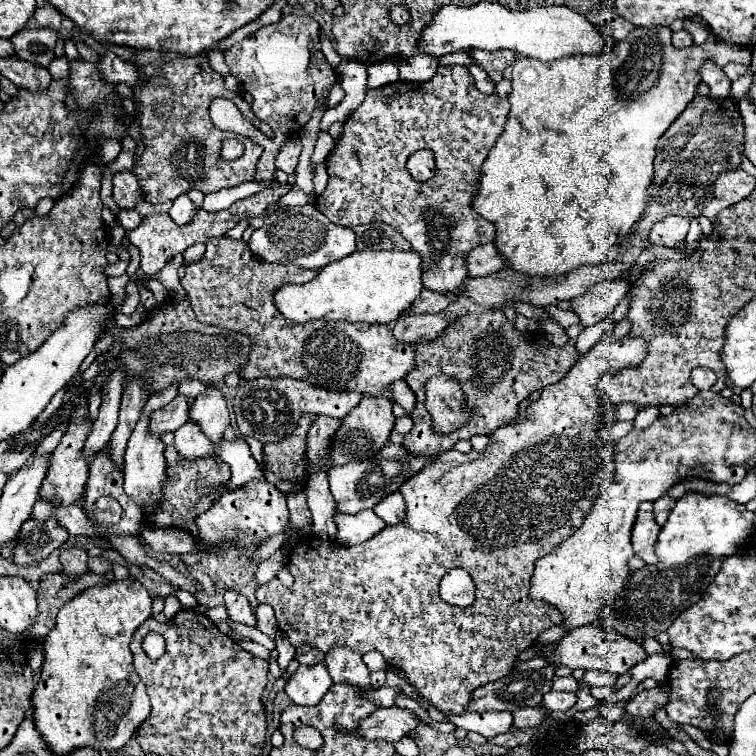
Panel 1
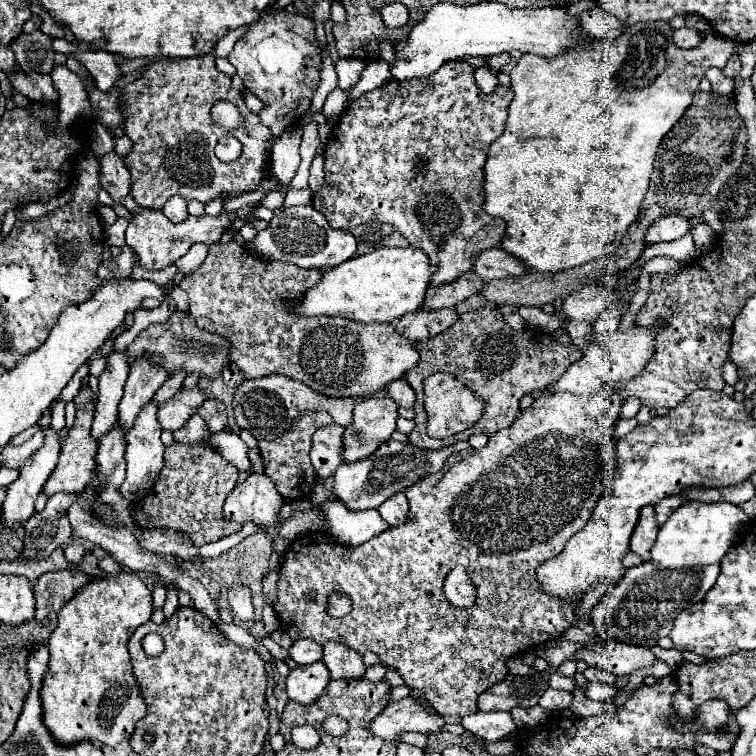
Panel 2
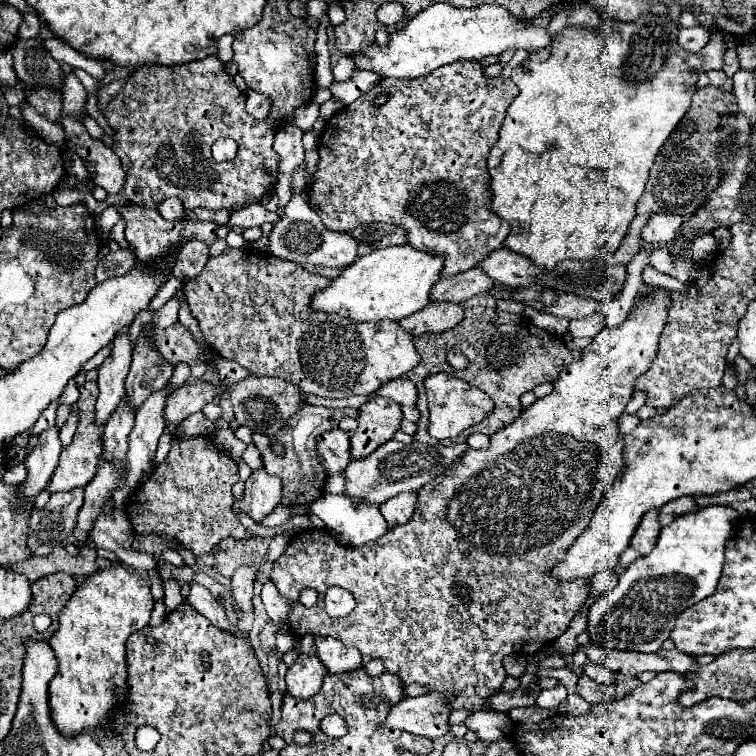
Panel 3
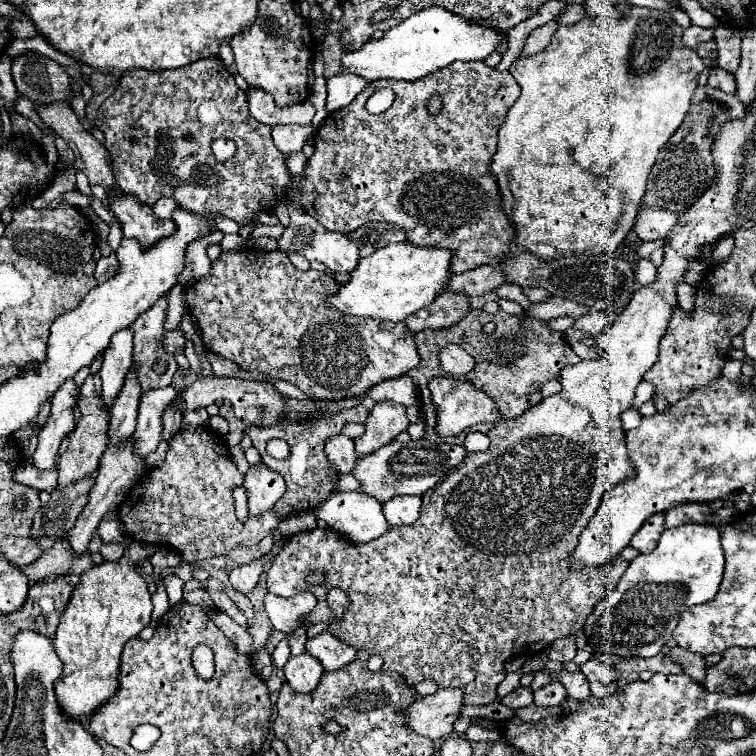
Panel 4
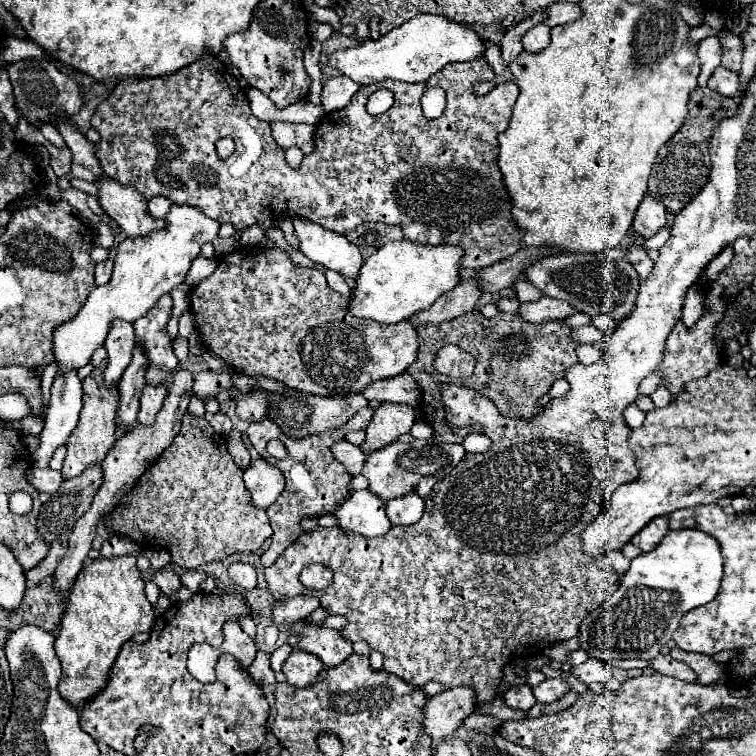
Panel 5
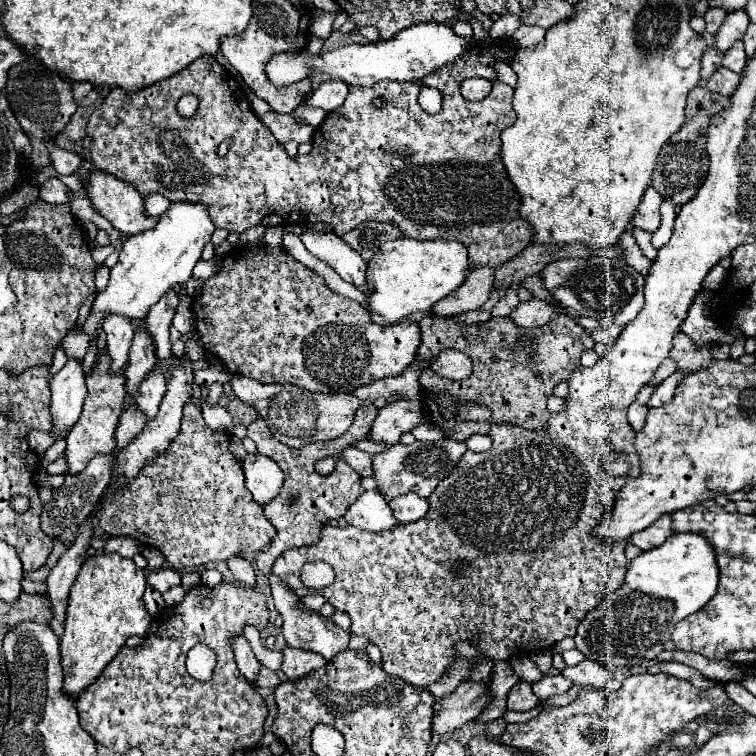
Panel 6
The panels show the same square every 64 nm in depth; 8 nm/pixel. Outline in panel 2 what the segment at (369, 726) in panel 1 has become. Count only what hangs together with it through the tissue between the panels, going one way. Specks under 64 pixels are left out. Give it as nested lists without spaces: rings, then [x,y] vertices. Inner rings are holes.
[[[404,698],[400,702],[388,704],[388,708],[376,716],[372,722],[372,734],[384,740],[398,740],[402,732],[422,732],[422,734],[438,734],[444,728],[444,718],[440,714],[432,714],[426,706],[420,704],[418,698]]]

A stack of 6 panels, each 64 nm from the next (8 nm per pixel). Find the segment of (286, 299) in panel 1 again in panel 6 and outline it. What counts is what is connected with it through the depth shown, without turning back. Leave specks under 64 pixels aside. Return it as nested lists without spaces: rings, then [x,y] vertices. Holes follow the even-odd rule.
[[[404,236],[386,242],[368,264],[370,310],[378,312],[390,324],[400,322],[418,310],[430,310],[438,300],[462,286],[466,280],[466,270],[468,250],[460,242],[414,240]]]

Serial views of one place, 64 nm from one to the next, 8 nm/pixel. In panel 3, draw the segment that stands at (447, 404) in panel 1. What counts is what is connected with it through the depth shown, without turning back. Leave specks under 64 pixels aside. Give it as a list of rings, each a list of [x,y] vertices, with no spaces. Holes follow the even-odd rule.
[[[432,374],[426,380],[426,392],[428,392],[428,409],[430,413],[428,432],[436,439],[447,439],[449,435],[461,433],[473,426],[475,419],[481,419],[483,415],[489,415],[494,409],[494,402],[487,394],[470,386],[464,380],[458,380],[450,374]]]

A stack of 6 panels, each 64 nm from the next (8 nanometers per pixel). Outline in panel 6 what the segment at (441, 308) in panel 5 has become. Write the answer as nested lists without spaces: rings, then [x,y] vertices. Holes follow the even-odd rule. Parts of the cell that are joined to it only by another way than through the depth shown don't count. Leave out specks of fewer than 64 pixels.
[[[478,266],[472,268],[468,274],[468,280],[452,292],[452,296],[446,296],[446,300],[440,300],[440,304],[434,304],[432,312],[436,316],[454,316],[468,310],[478,310],[494,290],[494,274],[496,268],[492,266]]]

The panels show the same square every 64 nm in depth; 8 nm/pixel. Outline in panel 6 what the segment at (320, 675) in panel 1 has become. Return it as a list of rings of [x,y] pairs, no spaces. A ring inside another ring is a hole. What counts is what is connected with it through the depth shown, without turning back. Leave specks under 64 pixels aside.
[[[282,648],[282,672],[290,678],[296,680],[298,676],[306,676],[308,672],[314,672],[316,668],[324,666],[326,660],[310,650],[300,650],[300,648]]]

